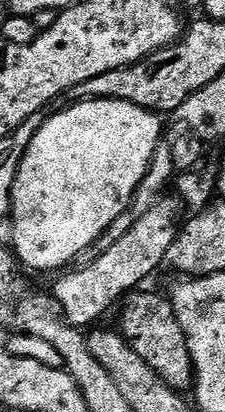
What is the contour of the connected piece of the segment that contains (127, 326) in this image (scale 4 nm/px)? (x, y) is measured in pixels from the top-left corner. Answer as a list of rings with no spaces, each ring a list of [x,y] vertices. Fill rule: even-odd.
[[[134,290],[121,301],[122,325],[120,325],[120,331],[122,336],[130,343],[132,350],[136,350],[136,354],[140,354],[140,358],[144,358],[144,362],[148,362],[148,366],[152,366],[152,370],[156,370],[156,374],[160,374],[160,378],[164,378],[168,387],[183,394],[189,393],[194,387],[194,362],[188,348],[186,334],[176,318],[176,310],[169,299],[158,300],[156,293],[146,291]]]

